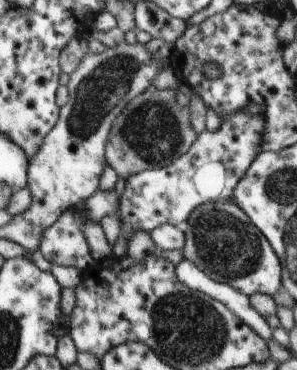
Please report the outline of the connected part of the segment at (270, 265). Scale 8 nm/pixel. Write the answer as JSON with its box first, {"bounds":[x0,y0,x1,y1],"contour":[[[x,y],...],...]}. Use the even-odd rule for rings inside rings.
{"bounds":[182,200,280,297],"contour":[[[232,200],[222,202],[206,202],[198,206],[190,214],[182,227],[184,246],[182,256],[190,260],[200,272],[204,272],[211,280],[226,284],[246,297],[258,293],[272,297],[280,289],[280,260],[270,248],[266,238],[260,234],[255,225],[252,225],[248,216]]]}

